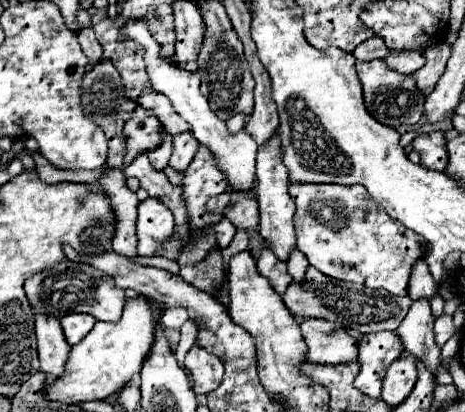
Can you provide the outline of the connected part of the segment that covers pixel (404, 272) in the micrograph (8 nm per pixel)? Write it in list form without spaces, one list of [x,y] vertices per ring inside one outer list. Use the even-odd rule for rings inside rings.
[[[291,183],[289,195],[297,205],[293,217],[297,247],[315,269],[327,277],[361,283],[369,289],[385,289],[393,295],[407,293],[409,271],[417,259],[425,257],[427,245],[415,231],[391,219],[363,185]]]

